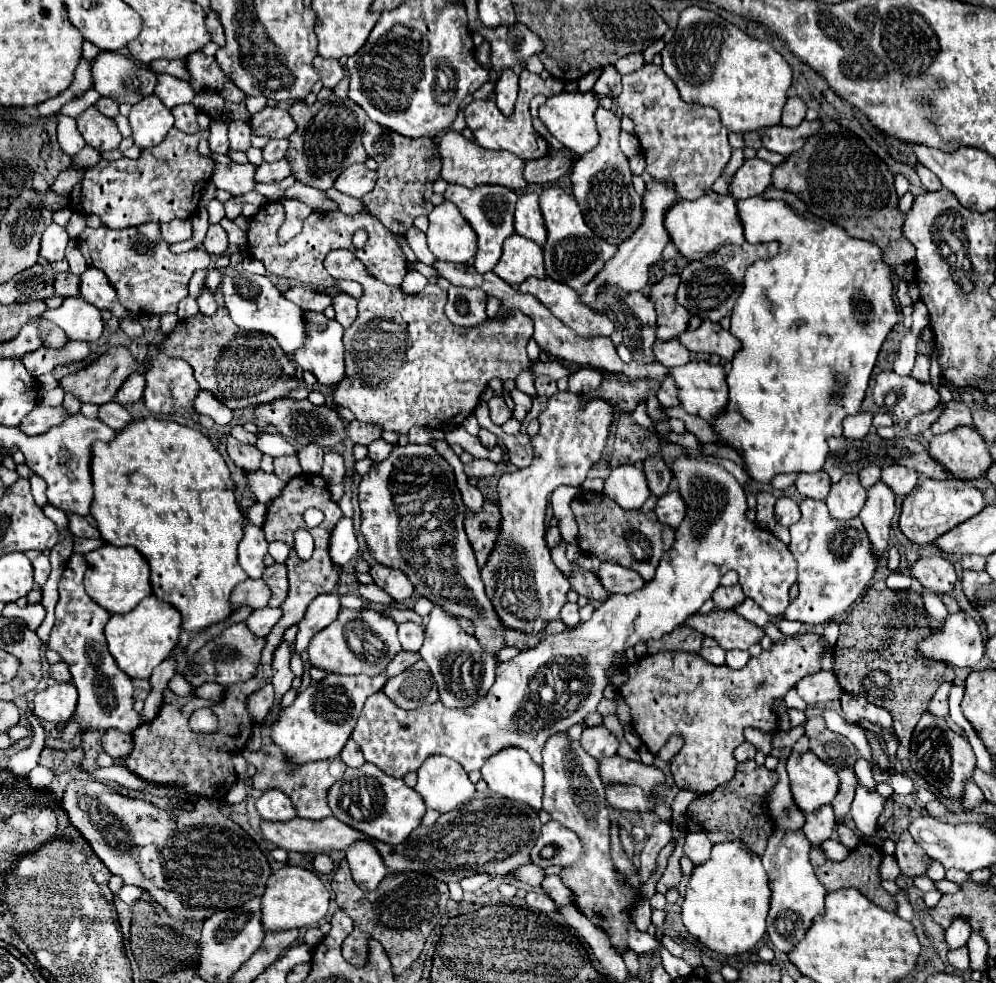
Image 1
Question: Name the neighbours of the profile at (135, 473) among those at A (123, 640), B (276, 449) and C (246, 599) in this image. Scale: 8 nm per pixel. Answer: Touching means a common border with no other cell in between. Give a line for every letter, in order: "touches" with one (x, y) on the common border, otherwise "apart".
A: touches (173, 606)
B: apart
C: touches (232, 592)

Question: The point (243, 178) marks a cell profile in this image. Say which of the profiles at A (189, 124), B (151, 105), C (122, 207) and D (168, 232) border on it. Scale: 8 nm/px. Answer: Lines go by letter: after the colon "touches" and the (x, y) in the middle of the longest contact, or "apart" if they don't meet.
A: apart
B: apart
C: touches (212, 172)
D: apart

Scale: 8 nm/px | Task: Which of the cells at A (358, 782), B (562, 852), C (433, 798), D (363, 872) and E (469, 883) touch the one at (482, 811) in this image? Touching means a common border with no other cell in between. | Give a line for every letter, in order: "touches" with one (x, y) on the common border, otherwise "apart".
A: touches (397, 843)
B: touches (535, 843)
C: touches (461, 805)
D: touches (380, 855)
E: touches (476, 873)

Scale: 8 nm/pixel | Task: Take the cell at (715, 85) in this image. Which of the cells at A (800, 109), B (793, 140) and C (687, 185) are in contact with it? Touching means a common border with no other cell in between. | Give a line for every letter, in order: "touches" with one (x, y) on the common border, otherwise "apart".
A: touches (783, 107)
B: touches (770, 126)
C: touches (694, 102)

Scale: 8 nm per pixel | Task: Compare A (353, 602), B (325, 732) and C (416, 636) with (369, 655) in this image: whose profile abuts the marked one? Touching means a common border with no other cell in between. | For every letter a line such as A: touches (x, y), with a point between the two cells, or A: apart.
A: touches (353, 609)
B: touches (355, 674)
C: touches (398, 638)

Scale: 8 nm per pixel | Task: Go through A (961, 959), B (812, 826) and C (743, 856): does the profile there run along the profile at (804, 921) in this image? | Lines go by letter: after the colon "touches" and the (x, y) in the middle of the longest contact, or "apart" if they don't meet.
A: apart
B: touches (806, 838)
C: touches (770, 896)

